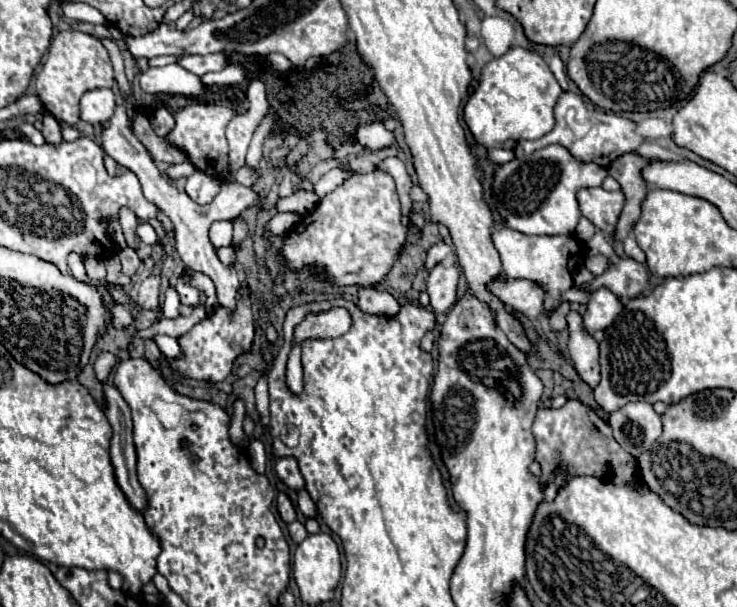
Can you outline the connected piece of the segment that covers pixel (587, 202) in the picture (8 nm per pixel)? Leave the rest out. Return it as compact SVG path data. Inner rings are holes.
M582 188L576 192L580 212L598 230L610 234L614 222L618 220L618 210L622 210L622 192L608 192L604 188Z

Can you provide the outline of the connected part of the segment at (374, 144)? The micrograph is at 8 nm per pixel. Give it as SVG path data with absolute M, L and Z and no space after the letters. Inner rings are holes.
M372 122L366 126L360 126L356 132L356 140L370 150L382 150L394 144L394 134L384 128L382 122Z

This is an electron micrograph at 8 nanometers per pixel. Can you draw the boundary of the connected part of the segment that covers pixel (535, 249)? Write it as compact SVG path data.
M500 228L492 232L492 242L502 260L502 272L508 278L526 278L546 286L546 310L552 310L560 294L572 286L572 272L586 256L586 248L574 236L528 236L512 228Z

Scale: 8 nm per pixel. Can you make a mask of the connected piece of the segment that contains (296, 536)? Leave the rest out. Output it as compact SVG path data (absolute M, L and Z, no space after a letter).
M294 520L292 524L288 524L288 532L290 532L290 538L292 538L296 544L300 544L300 542L308 536L308 532L306 532L304 524L300 524L298 520Z

